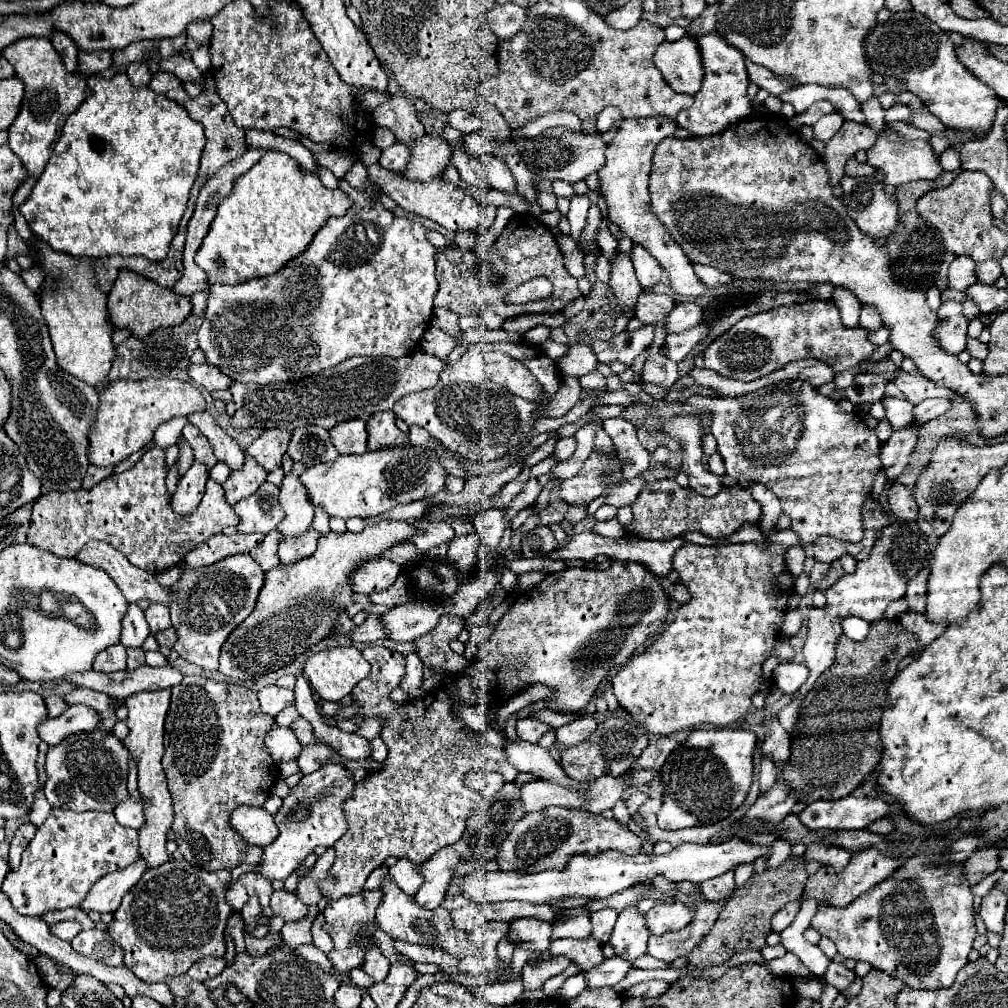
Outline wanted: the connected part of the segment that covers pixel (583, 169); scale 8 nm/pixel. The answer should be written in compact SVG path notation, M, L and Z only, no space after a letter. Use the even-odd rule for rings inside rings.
M553 127L553 129L545 129L535 139L527 139L521 159L527 165L527 169L539 175L541 179L549 179L549 181L561 179L573 185L603 167L605 149L607 143L603 141L601 133L585 133L585 131L573 131L569 127Z

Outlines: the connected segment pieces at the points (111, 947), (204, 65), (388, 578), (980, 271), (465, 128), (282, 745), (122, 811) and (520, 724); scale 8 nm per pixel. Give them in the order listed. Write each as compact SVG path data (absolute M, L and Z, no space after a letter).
M101 929L81 931L77 937L73 937L71 945L77 953L99 959L101 963L123 965L123 949L109 937L107 931Z
M203 45L203 47L199 47L195 53L193 53L193 63L197 65L197 69L201 71L201 73L207 73L207 69L209 69L209 45Z
M385 557L371 559L371 563L367 563L367 567L361 567L355 573L355 591L371 595L371 593L389 589L401 573L403 573L403 567L395 561L389 561Z
M997 259L977 263L975 269L977 269L977 277L981 283L993 283L997 277L1001 277L1001 263Z
M461 109L451 111L451 115L447 113L447 121L449 121L449 125L451 125L451 127L459 129L461 133L471 133L471 131L477 131L477 129L481 127L479 117L469 115L467 111L461 111Z
M275 725L269 733L267 733L267 749L271 751L271 757L275 759L277 765L287 763L287 761L297 761L301 755L301 743L295 737L295 733L287 727L279 727Z
M127 795L115 809L115 817L123 827L141 829L145 825L145 799L135 799L133 795Z
M531 717L517 721L517 737L519 737L521 741L537 743L537 741L543 737L543 733L549 731L549 729L551 729L549 725L541 723L541 721L535 721L535 719L531 719Z

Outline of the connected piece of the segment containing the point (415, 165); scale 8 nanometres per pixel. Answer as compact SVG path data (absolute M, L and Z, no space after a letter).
M429 135L421 137L411 147L411 153L413 161L409 163L407 171L402 172L411 181L432 181L433 177L445 171L451 161L451 145Z

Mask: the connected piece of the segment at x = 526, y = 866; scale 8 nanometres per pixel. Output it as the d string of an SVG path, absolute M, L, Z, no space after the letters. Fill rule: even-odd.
M547 807L535 813L527 813L519 823L515 823L511 835L507 835L507 839L503 841L503 847L499 849L497 859L492 860L497 861L503 871L539 873L545 869L563 867L563 863L567 863L567 859L571 859L573 855L579 855L579 853L595 855L595 851L605 851L605 849L617 849L627 855L637 855L643 851L643 845L641 845L641 839L633 831L621 827L615 819L605 819L601 815L587 815L585 811L575 811L575 809L565 809L565 807Z

